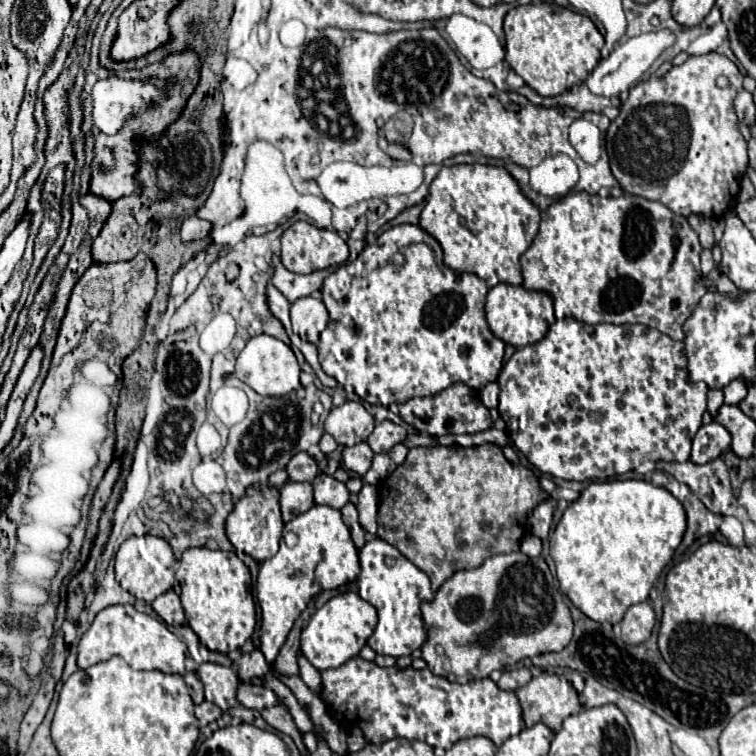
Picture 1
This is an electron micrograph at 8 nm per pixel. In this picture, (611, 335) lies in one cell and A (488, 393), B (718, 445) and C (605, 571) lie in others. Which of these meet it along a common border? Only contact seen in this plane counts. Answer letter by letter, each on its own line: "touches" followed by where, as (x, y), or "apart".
A: touches (498, 394)
B: touches (692, 441)
C: touches (603, 479)

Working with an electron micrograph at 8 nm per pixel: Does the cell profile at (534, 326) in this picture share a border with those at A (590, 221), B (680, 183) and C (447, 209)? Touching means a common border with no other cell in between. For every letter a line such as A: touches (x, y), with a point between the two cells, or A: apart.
A: touches (543, 292)
B: apart
C: touches (507, 283)

